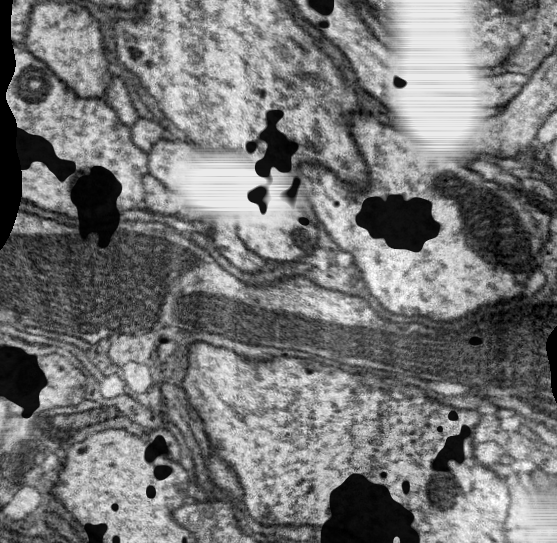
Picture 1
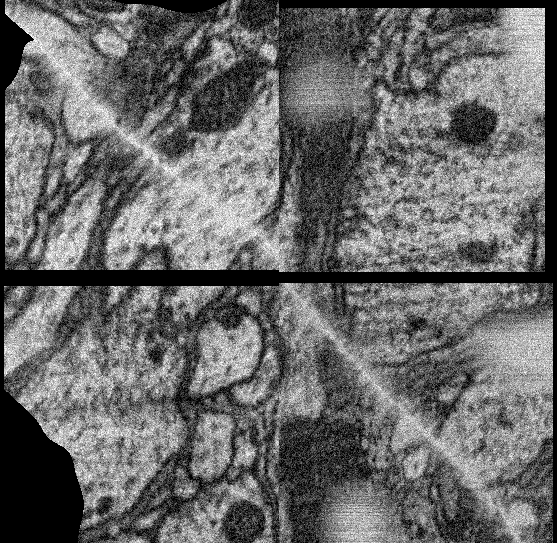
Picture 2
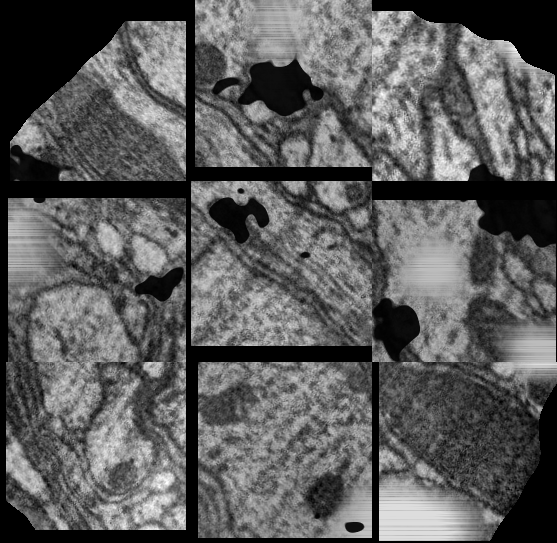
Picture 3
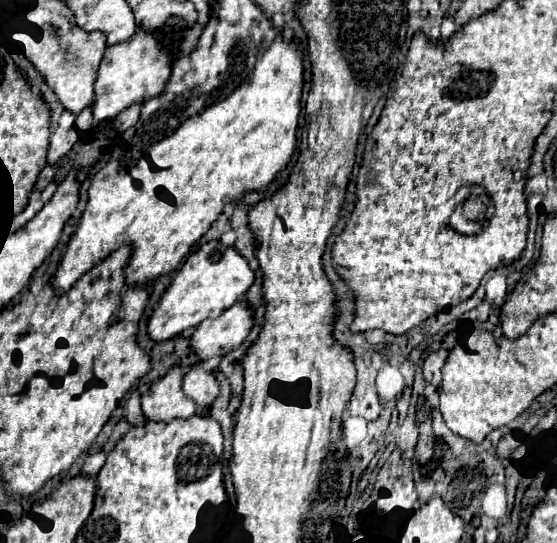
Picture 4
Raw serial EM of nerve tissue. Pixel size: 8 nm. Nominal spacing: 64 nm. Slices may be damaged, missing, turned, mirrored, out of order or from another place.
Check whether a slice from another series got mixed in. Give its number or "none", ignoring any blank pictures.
none

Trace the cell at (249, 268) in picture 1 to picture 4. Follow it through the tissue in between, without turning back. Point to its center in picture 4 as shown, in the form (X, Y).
(215, 337)

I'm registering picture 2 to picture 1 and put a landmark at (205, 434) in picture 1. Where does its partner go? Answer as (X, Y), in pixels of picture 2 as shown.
(449, 349)

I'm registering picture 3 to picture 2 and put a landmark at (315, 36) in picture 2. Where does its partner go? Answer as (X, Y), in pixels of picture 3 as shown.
(469, 441)

